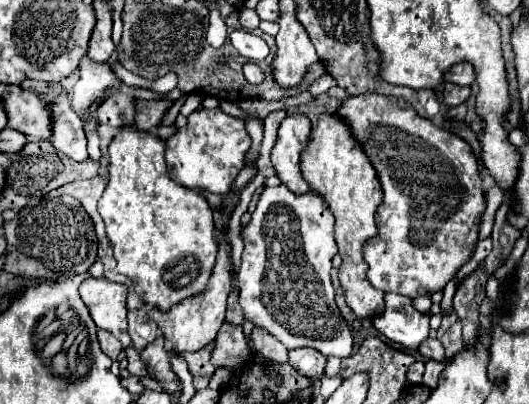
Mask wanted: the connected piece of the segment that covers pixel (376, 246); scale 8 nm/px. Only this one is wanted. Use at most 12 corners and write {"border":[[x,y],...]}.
{"border":[[401,97],[337,113],[383,187],[367,281],[411,299],[471,259],[471,145]]}

